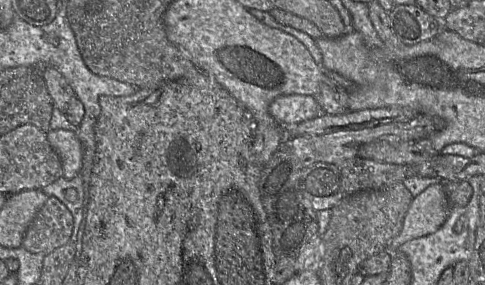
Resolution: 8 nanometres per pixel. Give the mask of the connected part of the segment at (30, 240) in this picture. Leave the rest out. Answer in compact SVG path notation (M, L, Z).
M48 196L28 226L22 247L46 255L71 240L73 227L70 210L58 198Z

